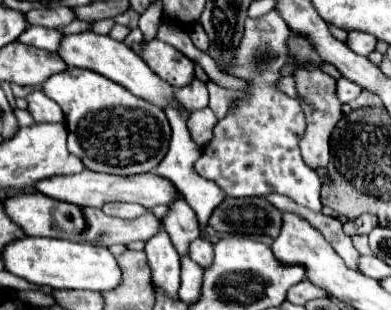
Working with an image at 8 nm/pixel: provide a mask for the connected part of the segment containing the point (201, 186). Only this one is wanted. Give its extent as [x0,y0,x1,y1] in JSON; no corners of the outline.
[156,108,226,238]

